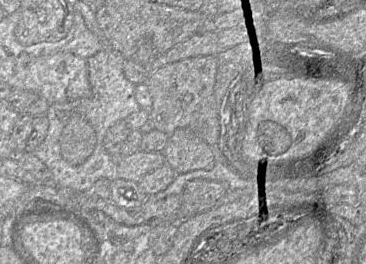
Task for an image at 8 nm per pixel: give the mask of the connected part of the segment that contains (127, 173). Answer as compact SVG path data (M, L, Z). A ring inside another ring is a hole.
M137 151L131 155L116 158L116 177L139 182L147 173L163 166L166 159L162 152Z

